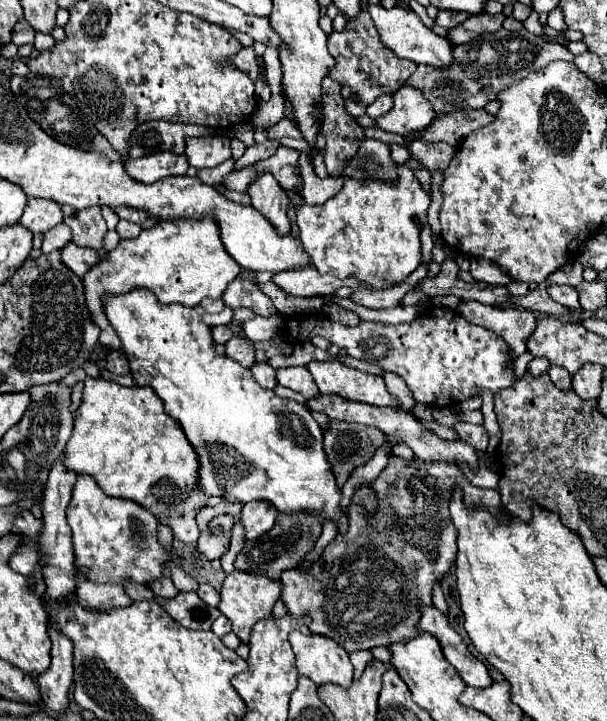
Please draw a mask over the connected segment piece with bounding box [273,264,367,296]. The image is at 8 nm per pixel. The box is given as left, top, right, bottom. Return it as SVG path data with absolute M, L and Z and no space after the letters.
M305 266L305 270L285 270L285 274L275 274L273 282L283 288L289 294L295 296L327 296L327 294L335 294L337 288L367 288L361 286L361 282L357 282L357 278L333 278L333 276L321 276L317 270L313 270L313 266Z

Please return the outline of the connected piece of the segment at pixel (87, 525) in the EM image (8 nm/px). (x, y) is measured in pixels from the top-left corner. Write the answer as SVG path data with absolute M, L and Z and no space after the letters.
M79 474L73 498L67 508L67 522L73 530L75 564L93 582L123 584L125 578L147 584L161 576L167 552L157 542L159 520L137 502L109 498L89 474Z

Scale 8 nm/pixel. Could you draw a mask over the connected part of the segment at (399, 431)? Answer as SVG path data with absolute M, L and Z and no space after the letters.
M319 394L317 398L307 400L307 408L315 410L315 412L323 412L333 420L341 420L341 422L359 422L365 426L375 426L379 430L383 430L387 436L395 436L401 442L405 442L419 460L423 462L467 462L471 468L477 466L477 452L473 450L473 446L469 446L467 442L447 442L441 440L439 436L435 436L433 432L429 432L411 412L405 412L401 408L393 410L393 408L381 408L381 406L369 406L365 402L347 402L345 398L337 396L337 394Z

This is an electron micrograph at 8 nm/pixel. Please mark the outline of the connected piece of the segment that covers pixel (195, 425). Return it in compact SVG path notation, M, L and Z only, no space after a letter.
M133 290L133 292L127 292L127 294L117 294L117 296L105 296L105 314L111 322L111 326L117 330L119 338L121 338L121 344L123 344L123 352L125 356L129 358L129 364L131 364L131 374L135 376L135 384L137 386L151 386L157 396L163 400L165 404L165 412L171 414L175 420L179 420L179 424L183 426L189 442L195 446L197 454L199 454L199 462L201 462L201 470L199 470L199 486L211 494L211 496L225 496L227 502L251 502L251 500L267 500L269 504L273 504L279 512L283 514L289 514L289 512L309 512L309 514L317 514L321 518L321 522L333 522L335 528L337 528L337 534L345 534L347 532L347 512L341 508L341 498L343 498L343 492L341 488L337 486L333 474L331 474L331 466L325 458L325 448L323 448L323 430L319 428L319 424L313 420L311 412L295 402L295 400L289 400L289 398L281 398L277 396L273 390L267 390L263 386L259 386L255 380L253 380L253 374L243 368L241 364L225 358L225 356L219 356L213 348L213 338L211 338L211 328L203 324L201 320L201 312L197 308L185 308L181 304L159 304L157 298L149 292L149 290Z

